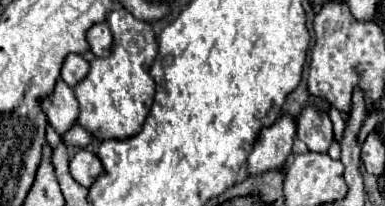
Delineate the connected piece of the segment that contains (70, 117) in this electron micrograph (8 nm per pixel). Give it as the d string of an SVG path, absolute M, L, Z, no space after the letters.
M61 78L57 80L53 94L41 100L41 108L57 134L67 132L79 116L79 102L73 94L73 88L69 88Z

